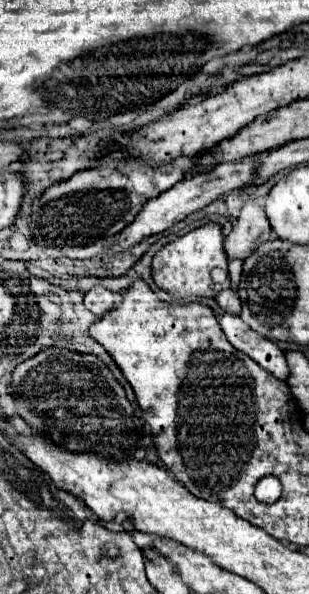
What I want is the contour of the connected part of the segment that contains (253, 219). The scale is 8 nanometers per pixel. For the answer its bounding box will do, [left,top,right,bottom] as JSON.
[225,200,271,258]

